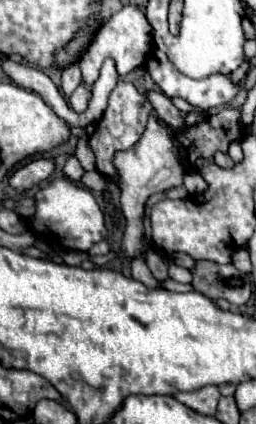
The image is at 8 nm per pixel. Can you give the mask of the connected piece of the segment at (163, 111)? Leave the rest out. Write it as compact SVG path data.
M155 89L145 91L145 95L147 95L147 99L149 99L151 105L153 105L153 109L157 111L157 115L159 115L163 121L167 121L167 123L169 123L171 127L175 127L175 129L183 129L183 127L185 127L185 123L181 121L179 109L171 103L169 97L165 97L161 91L155 91Z

